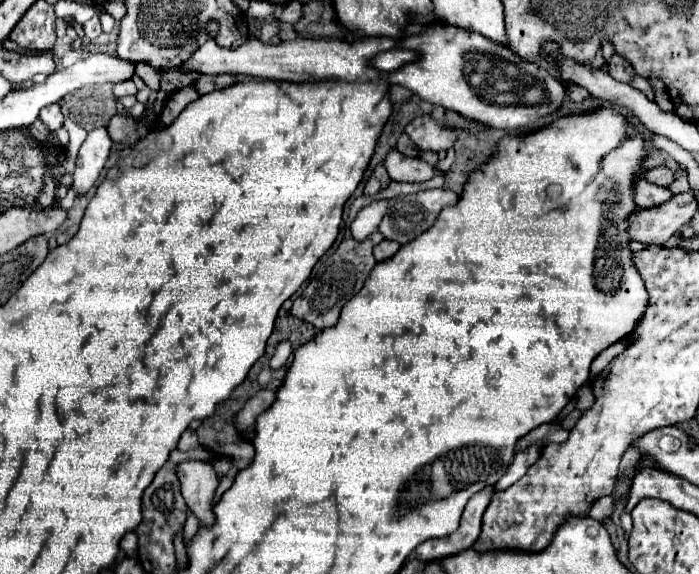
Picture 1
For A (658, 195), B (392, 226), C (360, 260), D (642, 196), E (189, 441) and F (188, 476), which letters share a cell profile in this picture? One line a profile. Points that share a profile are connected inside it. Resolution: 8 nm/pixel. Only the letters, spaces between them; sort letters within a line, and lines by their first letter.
A D
B
C
E
F

